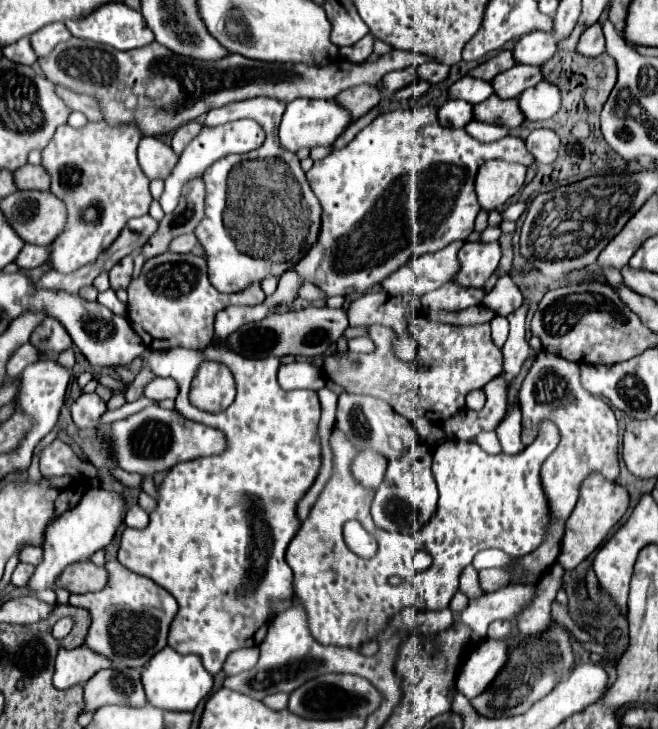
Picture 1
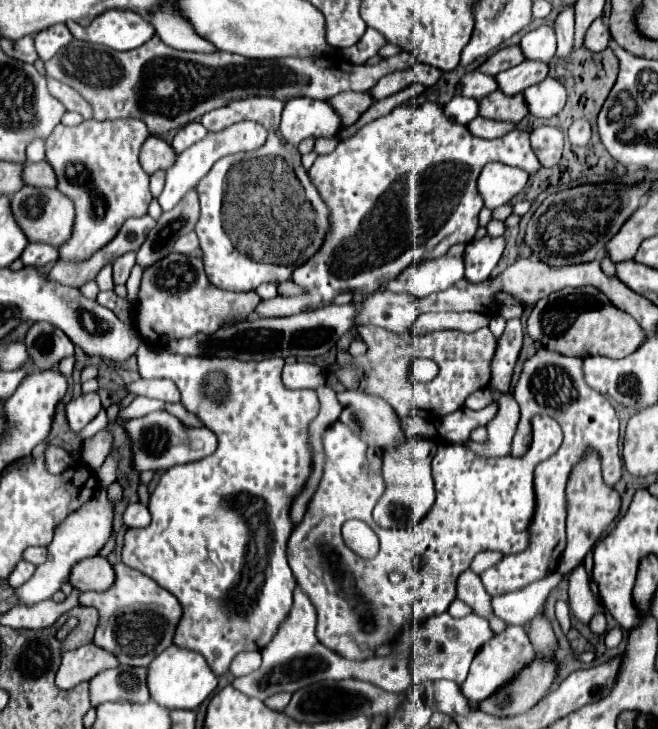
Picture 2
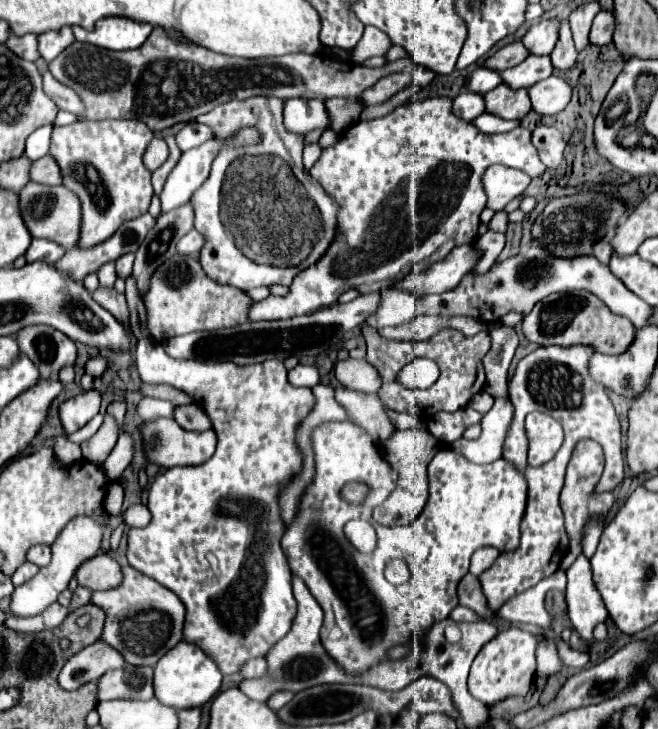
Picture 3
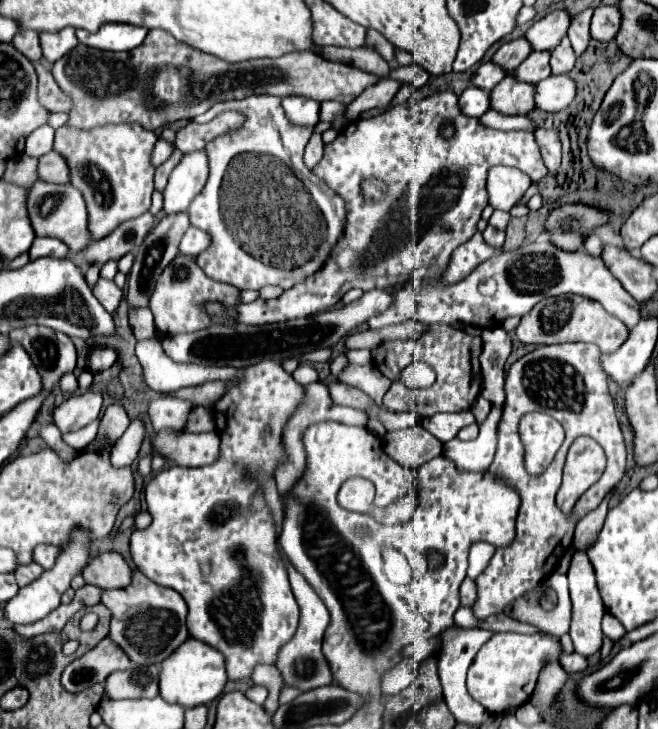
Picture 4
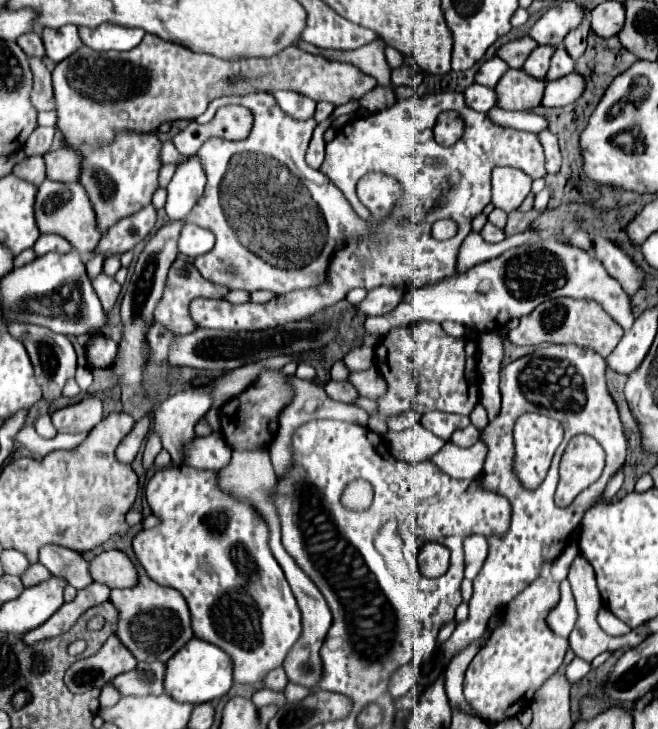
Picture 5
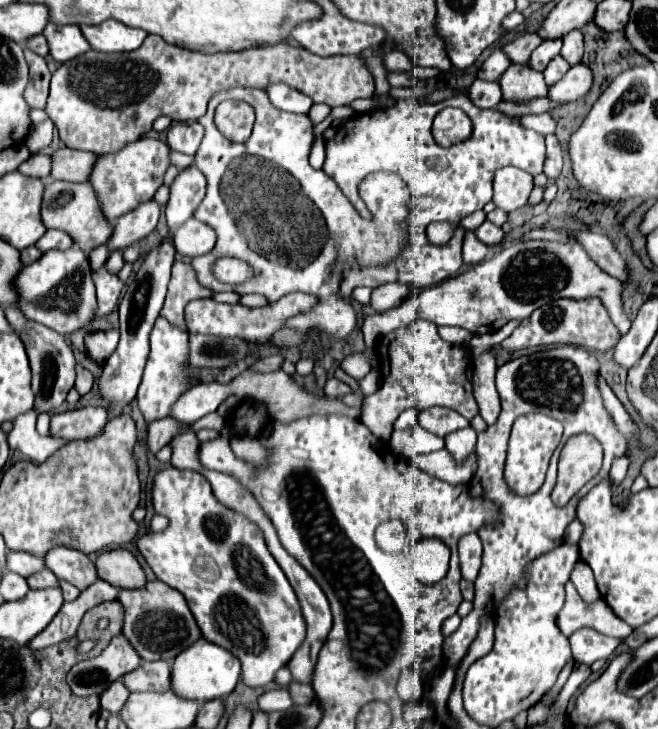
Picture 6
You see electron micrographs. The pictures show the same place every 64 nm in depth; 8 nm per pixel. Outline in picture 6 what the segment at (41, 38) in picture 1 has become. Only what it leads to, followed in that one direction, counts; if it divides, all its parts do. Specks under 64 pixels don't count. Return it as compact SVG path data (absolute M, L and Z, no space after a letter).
M48 24L42 34L48 40L50 56L56 62L66 62L70 58L80 56L80 52L90 50L90 44L84 40L84 36L80 34L80 28L76 24L68 24L68 26Z

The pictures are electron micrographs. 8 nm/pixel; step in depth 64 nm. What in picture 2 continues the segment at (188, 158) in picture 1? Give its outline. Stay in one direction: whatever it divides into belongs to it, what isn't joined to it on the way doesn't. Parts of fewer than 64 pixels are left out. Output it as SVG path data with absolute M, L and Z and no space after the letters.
M248 120L248 124L232 124L232 126L224 128L224 132L208 132L202 140L198 140L196 144L186 148L182 154L178 154L176 164L166 172L166 186L164 186L164 192L158 196L162 210L164 212L172 210L182 200L184 192L188 192L188 188L194 188L200 182L200 178L204 178L208 174L212 164L216 160L220 160L222 156L244 152L244 150L256 150L264 142L266 142L266 128L256 122L250 122L250 120Z

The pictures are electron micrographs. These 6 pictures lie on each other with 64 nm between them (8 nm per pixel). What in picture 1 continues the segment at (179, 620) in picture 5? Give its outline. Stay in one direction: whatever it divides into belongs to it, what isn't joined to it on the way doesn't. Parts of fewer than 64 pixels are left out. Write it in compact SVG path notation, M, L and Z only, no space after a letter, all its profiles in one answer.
M108 560L104 568L108 572L106 586L100 592L70 594L68 604L90 612L92 624L84 638L84 644L90 650L100 652L112 662L114 668L142 668L156 652L166 646L170 622L178 612L178 604L174 596L168 594L162 586L150 578L130 572L118 560Z

